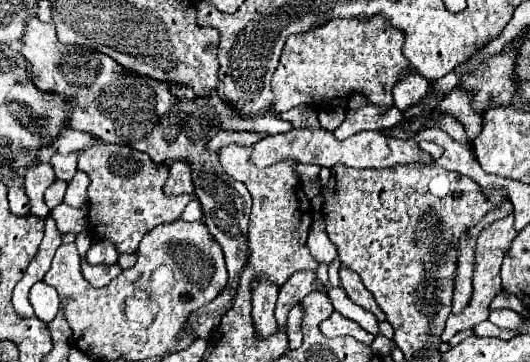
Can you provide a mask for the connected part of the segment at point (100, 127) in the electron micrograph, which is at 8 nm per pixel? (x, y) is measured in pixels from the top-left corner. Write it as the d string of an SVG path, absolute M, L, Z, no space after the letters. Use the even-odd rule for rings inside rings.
M28 17L22 45L22 55L26 57L28 67L32 69L32 79L40 89L56 91L62 97L76 97L78 105L68 117L70 129L88 131L104 143L126 141L126 145L148 153L156 163L170 165L174 159L188 159L194 165L192 171L196 195L204 209L206 227L220 243L230 273L230 281L222 295L190 317L196 338L209 339L218 329L224 313L234 305L238 279L250 255L246 231L252 203L246 185L226 177L218 155L206 151L206 141L218 131L258 131L270 135L286 133L293 129L292 124L283 121L272 111L266 115L254 115L254 119L242 119L240 115L234 115L234 109L224 97L220 97L218 91L212 91L210 97L198 97L194 89L180 83L162 83L134 71L126 71L114 59L94 49L62 45L56 37L54 25L42 23L38 17Z

